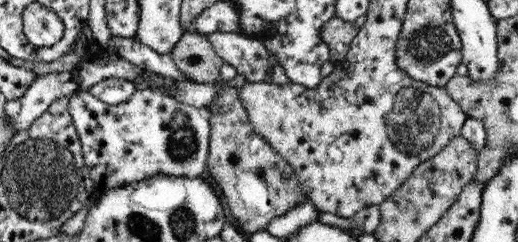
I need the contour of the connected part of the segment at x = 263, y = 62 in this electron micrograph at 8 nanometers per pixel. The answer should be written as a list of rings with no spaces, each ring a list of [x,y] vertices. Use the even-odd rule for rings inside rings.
[[[236,32],[211,34],[207,38],[224,63],[235,67],[248,83],[267,82],[274,62],[262,42]]]

